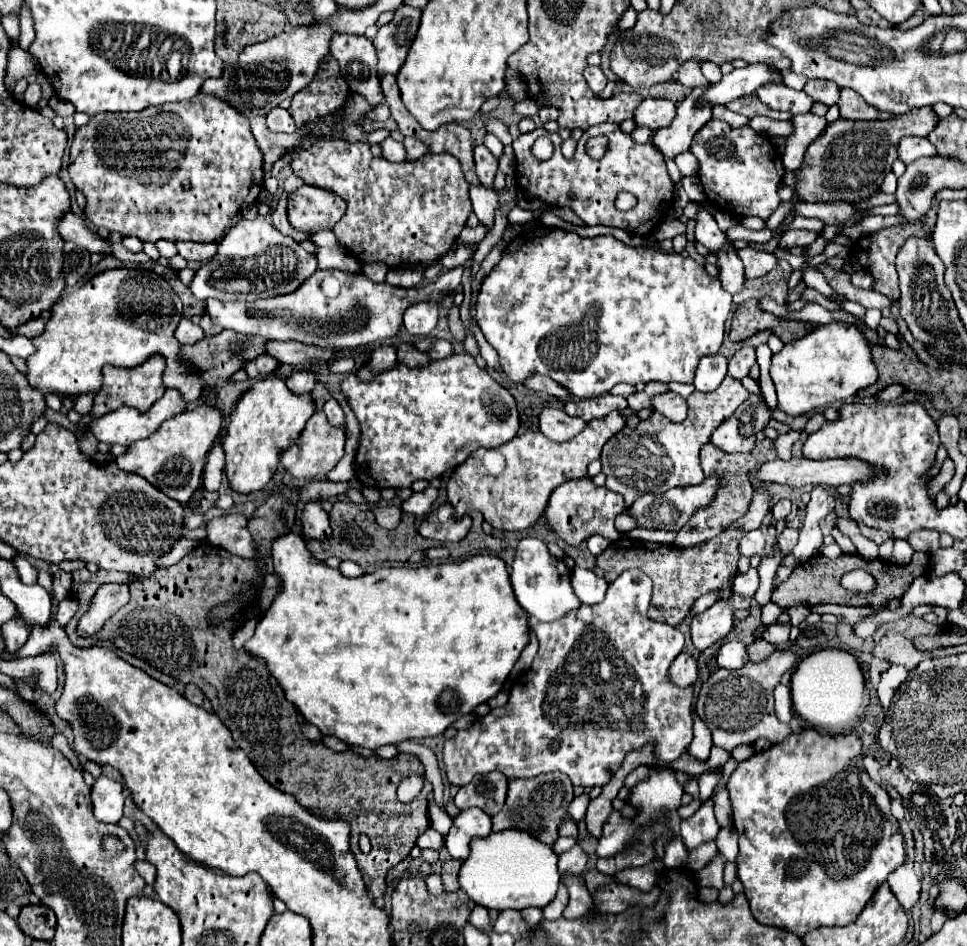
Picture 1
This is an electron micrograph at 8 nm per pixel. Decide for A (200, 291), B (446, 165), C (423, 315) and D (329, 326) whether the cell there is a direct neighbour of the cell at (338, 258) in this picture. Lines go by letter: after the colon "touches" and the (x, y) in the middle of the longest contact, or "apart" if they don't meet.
A: touches (317, 260)
B: touches (355, 257)
C: apart
D: touches (340, 270)

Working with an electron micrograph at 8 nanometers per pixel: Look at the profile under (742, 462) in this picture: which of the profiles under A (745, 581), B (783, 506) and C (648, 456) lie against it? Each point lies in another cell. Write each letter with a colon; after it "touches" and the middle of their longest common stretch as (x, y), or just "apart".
A: apart
B: apart
C: touches (700, 459)

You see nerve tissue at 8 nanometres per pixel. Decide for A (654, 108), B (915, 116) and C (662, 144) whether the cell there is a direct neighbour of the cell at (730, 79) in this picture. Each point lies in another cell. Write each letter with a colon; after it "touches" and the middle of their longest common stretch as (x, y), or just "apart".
A: apart
B: apart
C: touches (704, 105)

